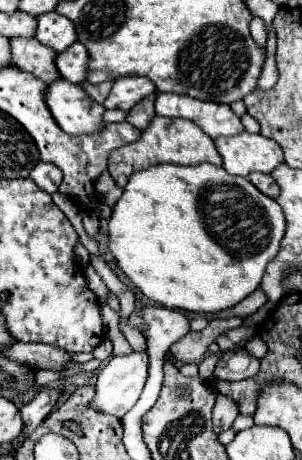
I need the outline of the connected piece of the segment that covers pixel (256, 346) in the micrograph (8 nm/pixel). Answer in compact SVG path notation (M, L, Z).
M253 337L253 339L251 339L251 343L247 341L245 351L247 351L247 353L251 353L253 357L257 357L257 359L263 359L263 357L265 357L265 353L267 353L267 345L265 345L259 337Z

